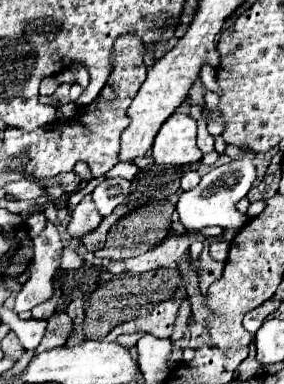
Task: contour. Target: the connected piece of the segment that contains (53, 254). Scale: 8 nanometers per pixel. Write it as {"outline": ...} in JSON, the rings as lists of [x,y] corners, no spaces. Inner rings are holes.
{"outline":[[[46,221],[44,231],[34,239],[34,259],[30,263],[30,279],[16,295],[16,313],[32,309],[54,297],[54,273],[60,267],[62,239],[52,221]]]}

